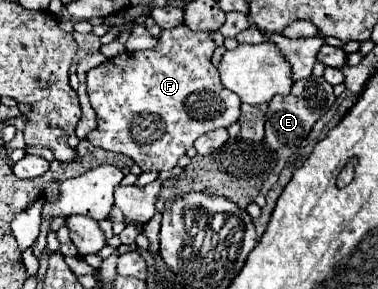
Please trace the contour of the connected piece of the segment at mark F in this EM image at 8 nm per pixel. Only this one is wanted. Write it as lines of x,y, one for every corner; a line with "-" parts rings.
185,24
163,30
159,42
151,50
123,52
109,58
97,68
87,70
87,94
97,114
97,128
87,134
87,140
103,150
121,152
143,170
171,170
177,160
193,146
193,142
205,132
227,128
239,120
241,100
227,90
219,78
219,70
211,64
215,42
211,32
193,32

